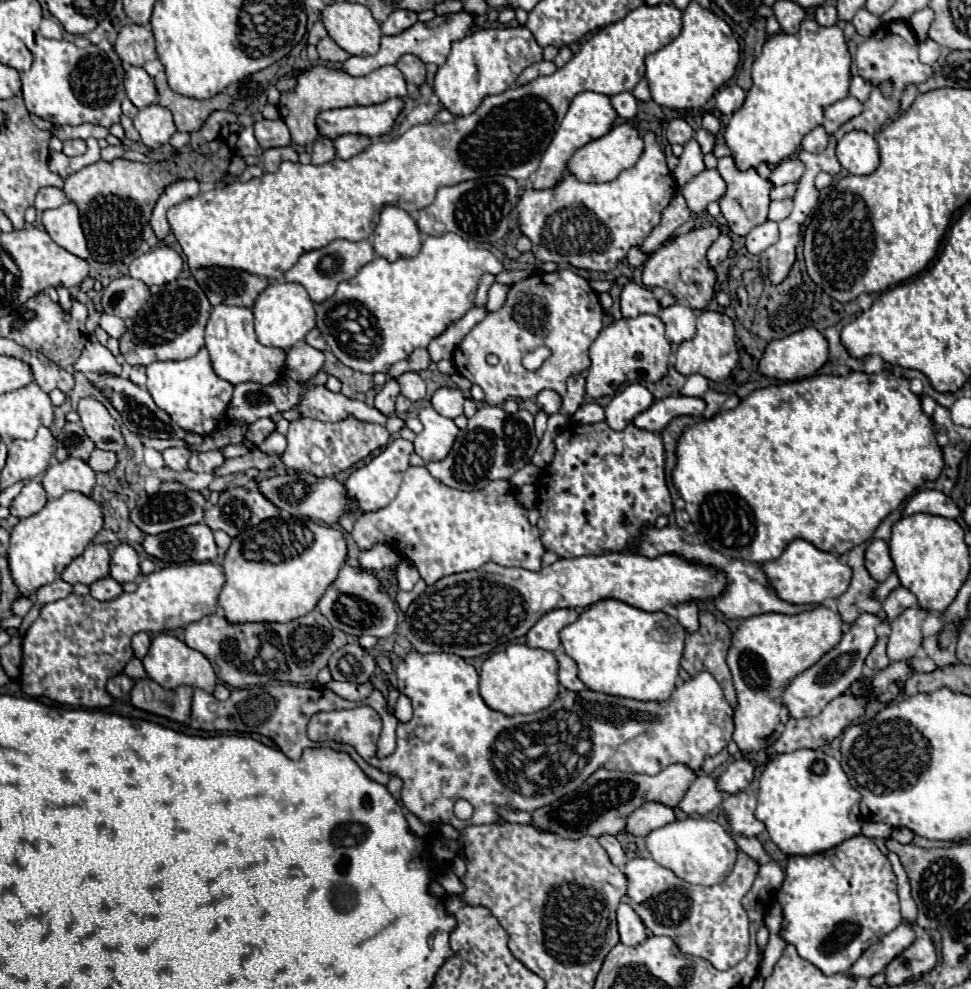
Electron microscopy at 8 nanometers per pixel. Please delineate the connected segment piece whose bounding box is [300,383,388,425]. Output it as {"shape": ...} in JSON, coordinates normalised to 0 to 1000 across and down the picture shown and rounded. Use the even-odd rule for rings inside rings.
{"shape":[[[317,387],[311,389],[313,397],[309,403],[309,418],[311,422],[321,422],[330,426],[348,428],[352,424],[369,424],[375,428],[398,428],[398,420],[393,420],[387,412],[379,412],[375,405],[358,403],[352,397],[342,397],[336,391],[317,391]]]}

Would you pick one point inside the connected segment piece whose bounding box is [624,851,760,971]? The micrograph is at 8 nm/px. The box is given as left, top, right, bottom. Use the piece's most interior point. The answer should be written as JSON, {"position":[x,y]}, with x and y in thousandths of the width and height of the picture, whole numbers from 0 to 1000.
{"position":[730,932]}

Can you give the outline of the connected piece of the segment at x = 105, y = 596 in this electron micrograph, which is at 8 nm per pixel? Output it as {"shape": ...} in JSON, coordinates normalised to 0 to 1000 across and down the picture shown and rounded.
{"shape":[[[107,583],[93,592],[93,600],[101,608],[117,608],[122,602],[126,602],[126,592],[119,589],[115,583]]]}

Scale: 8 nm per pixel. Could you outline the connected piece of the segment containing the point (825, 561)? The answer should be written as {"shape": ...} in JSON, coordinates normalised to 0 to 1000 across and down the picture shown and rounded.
{"shape":[[[818,545],[799,567],[785,569],[785,577],[789,577],[789,583],[793,585],[793,594],[799,598],[799,602],[805,608],[818,612],[838,612],[838,610],[849,610],[851,606],[861,606],[873,596],[877,583],[873,571],[865,569],[855,559],[842,557],[836,549],[828,545]]]}

